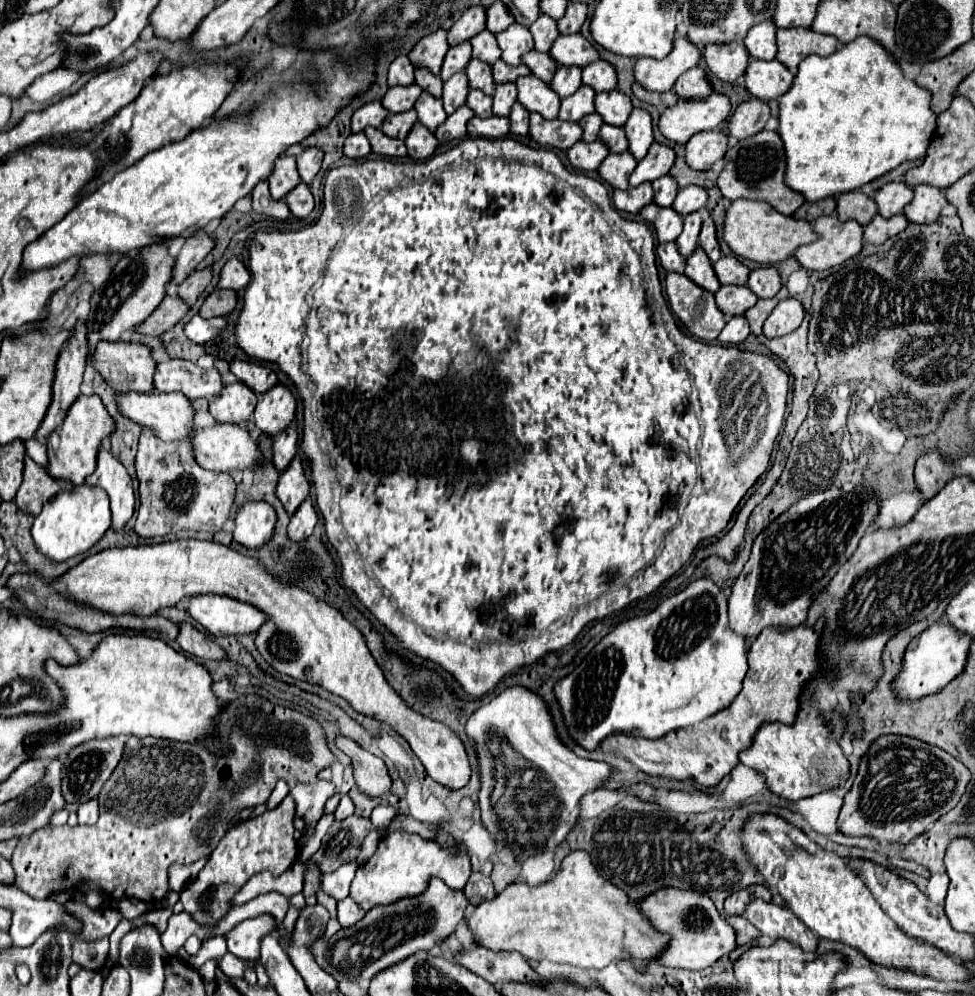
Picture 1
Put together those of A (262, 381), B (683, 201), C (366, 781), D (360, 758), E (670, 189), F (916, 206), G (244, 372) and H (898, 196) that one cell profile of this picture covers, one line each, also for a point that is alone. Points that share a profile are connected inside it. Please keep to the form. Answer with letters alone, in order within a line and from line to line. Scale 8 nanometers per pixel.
A G
B
C D
E
F
H

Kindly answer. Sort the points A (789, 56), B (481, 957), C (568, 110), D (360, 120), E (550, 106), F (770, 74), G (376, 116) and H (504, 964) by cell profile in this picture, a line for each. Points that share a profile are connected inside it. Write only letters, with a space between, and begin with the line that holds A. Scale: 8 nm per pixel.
A
B H
C
D G
E
F

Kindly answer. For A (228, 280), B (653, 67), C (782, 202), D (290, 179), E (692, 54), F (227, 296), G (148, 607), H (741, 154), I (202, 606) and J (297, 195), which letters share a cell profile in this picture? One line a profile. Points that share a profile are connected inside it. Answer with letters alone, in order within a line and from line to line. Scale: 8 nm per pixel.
A
B E
C H
D
F
G
I
J

